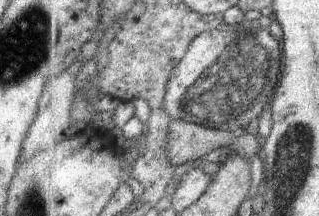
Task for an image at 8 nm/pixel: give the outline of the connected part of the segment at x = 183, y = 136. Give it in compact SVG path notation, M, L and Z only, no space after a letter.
M175 120L169 124L167 145L171 166L186 164L206 156L212 150L224 146L236 146L237 137L232 131L207 127L185 120Z

